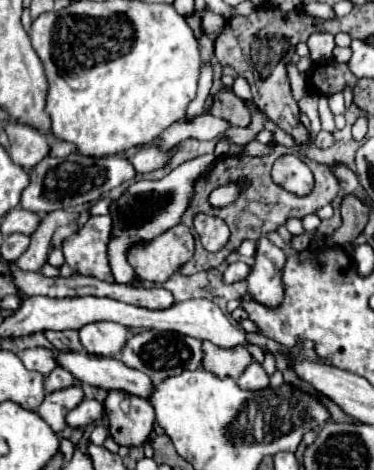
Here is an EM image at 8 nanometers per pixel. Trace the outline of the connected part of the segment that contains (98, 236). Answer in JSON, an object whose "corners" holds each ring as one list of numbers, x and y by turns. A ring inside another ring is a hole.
{"corners":[[92,216,80,230,64,240,66,264,74,274,94,276,98,280,114,282,108,264,108,242,112,230,112,216]]}

